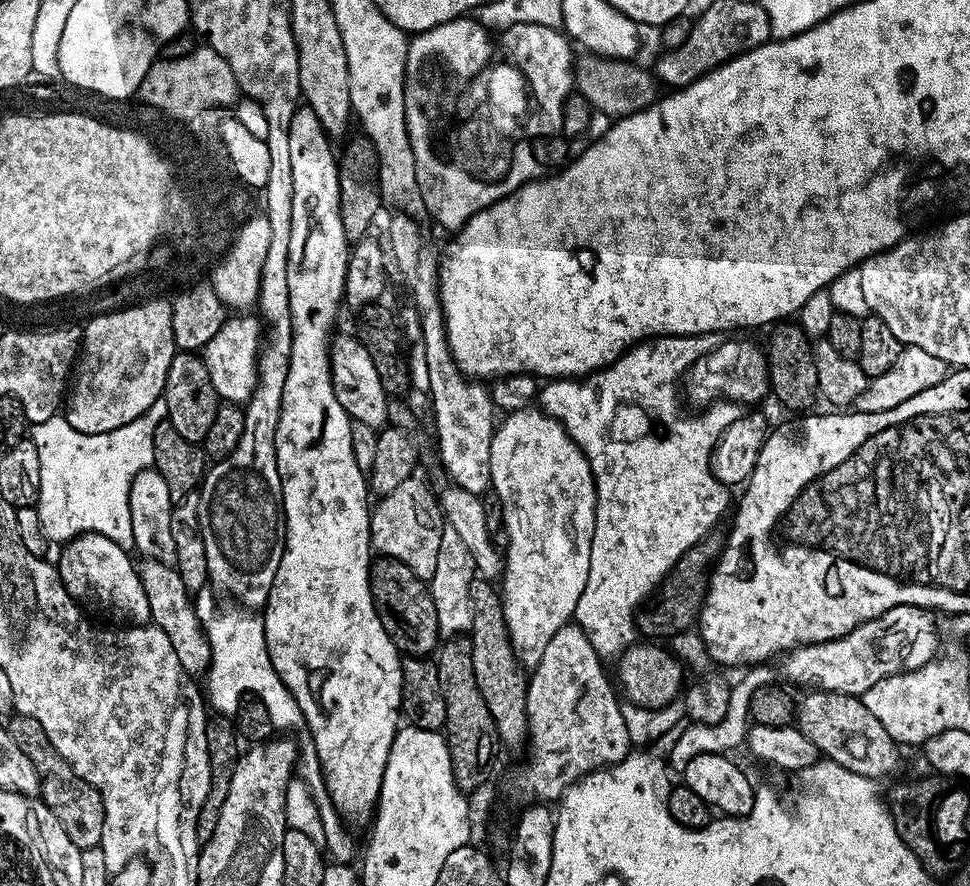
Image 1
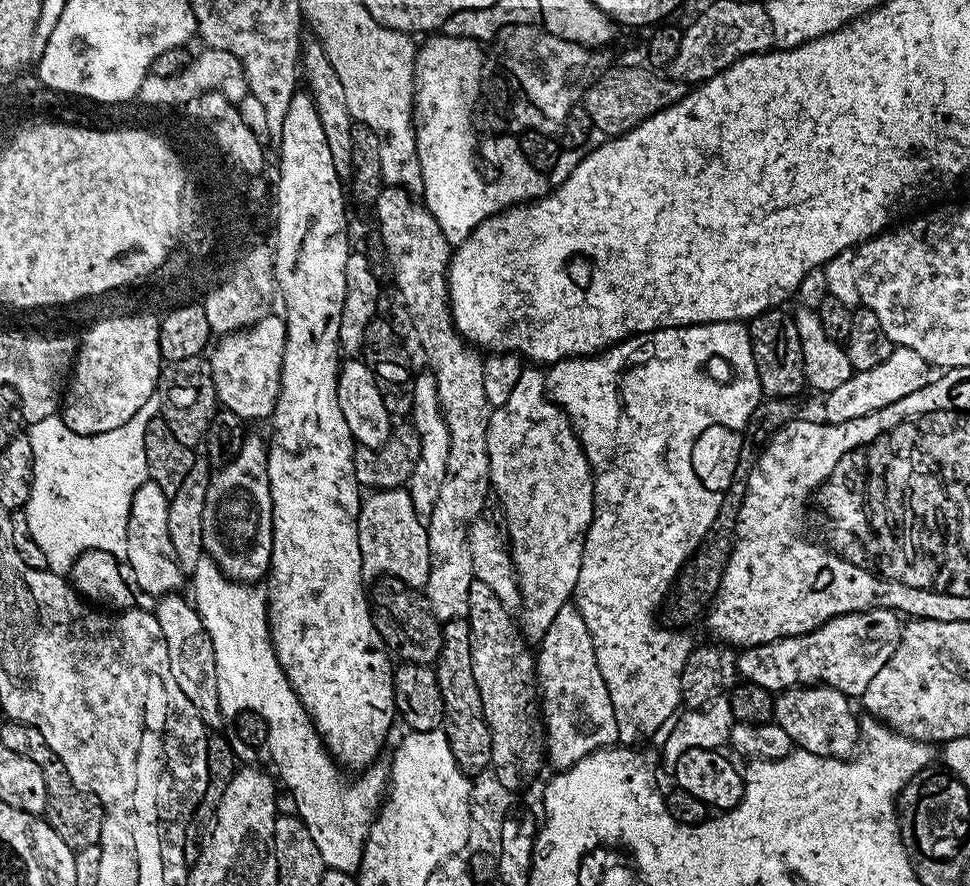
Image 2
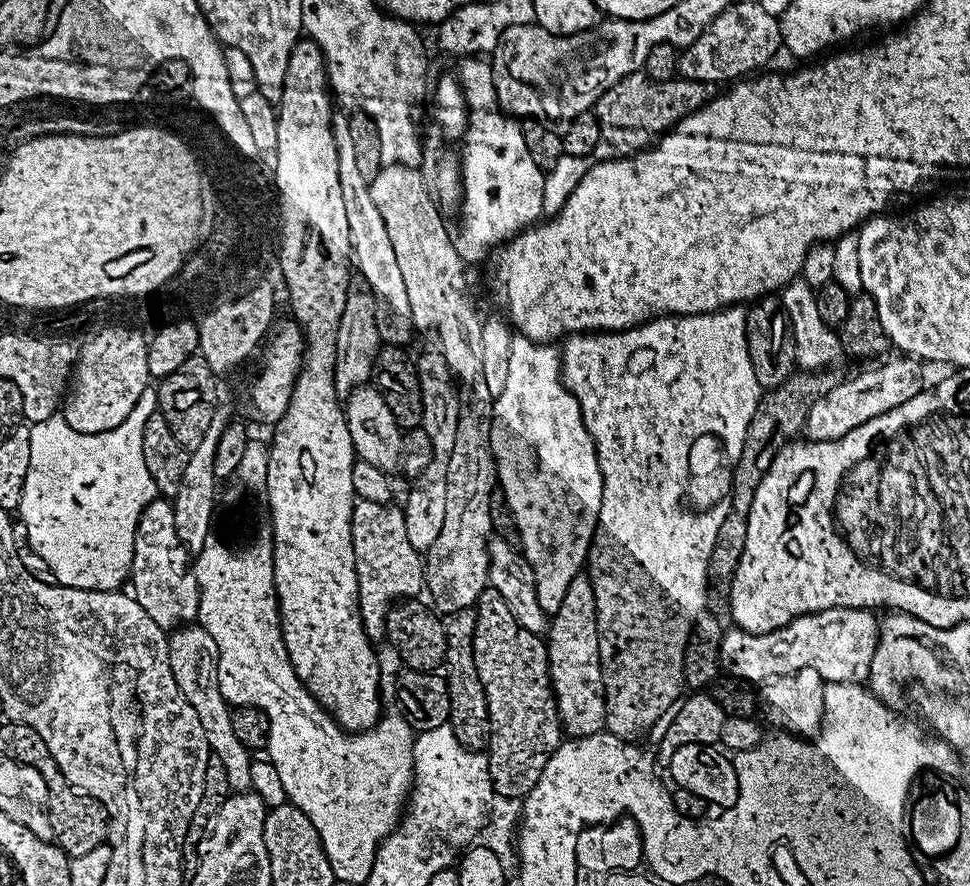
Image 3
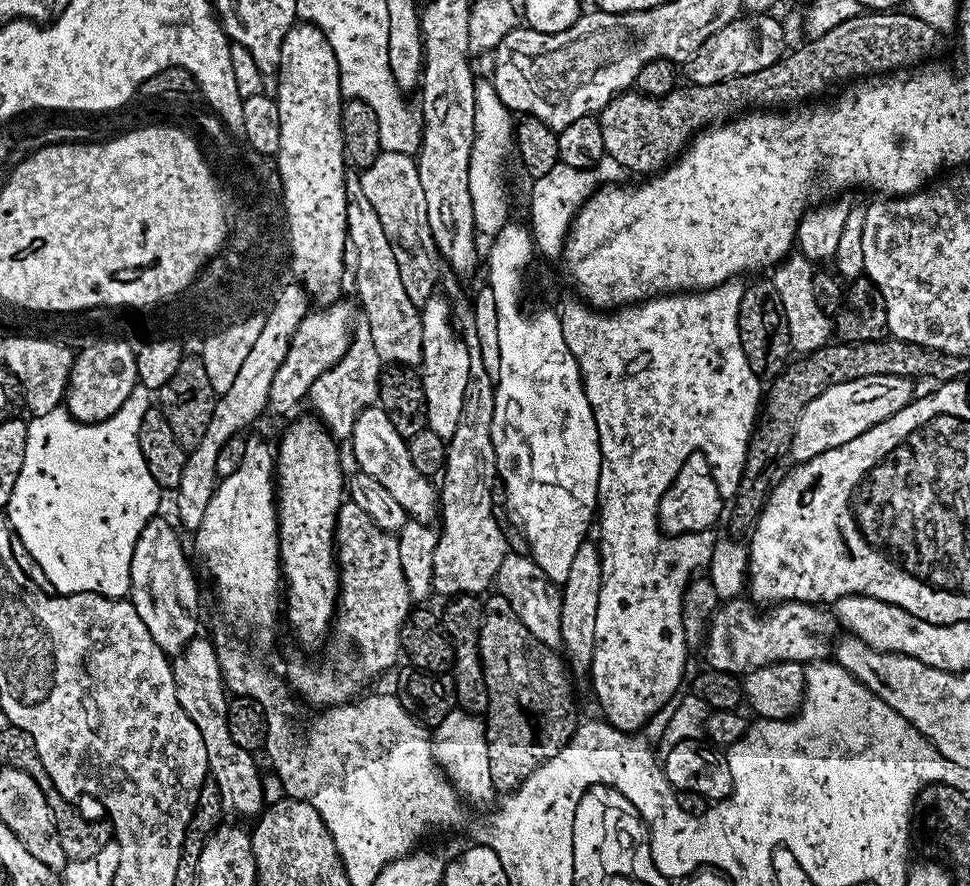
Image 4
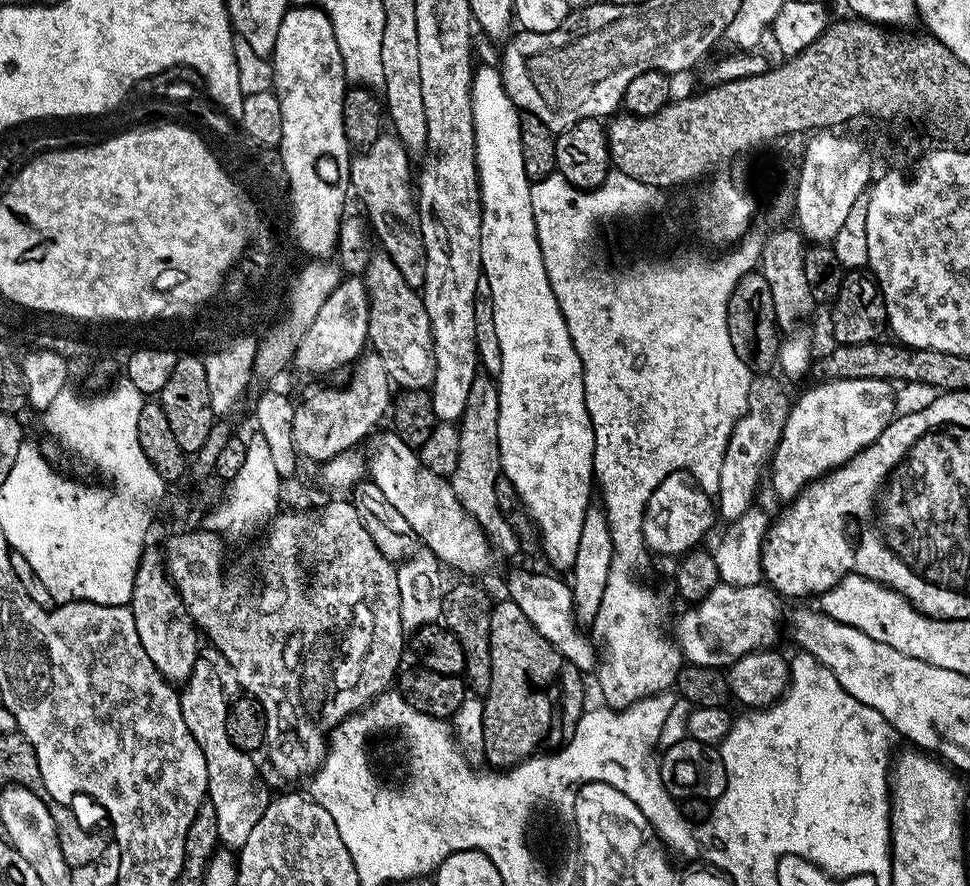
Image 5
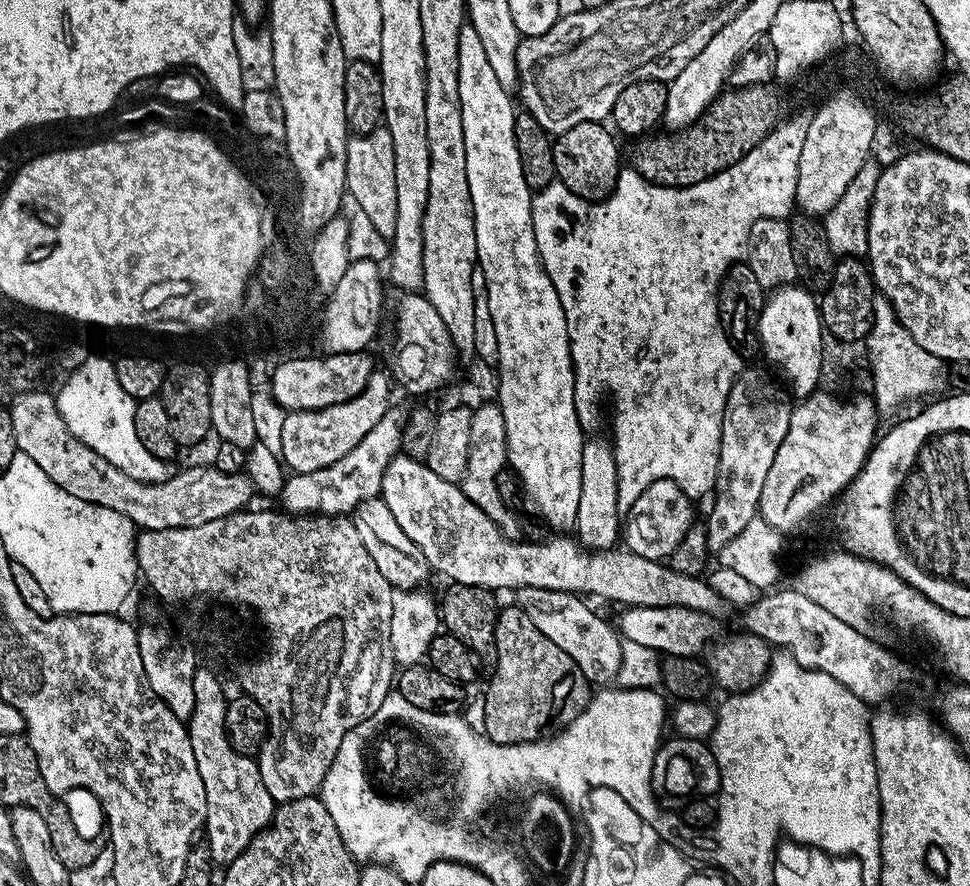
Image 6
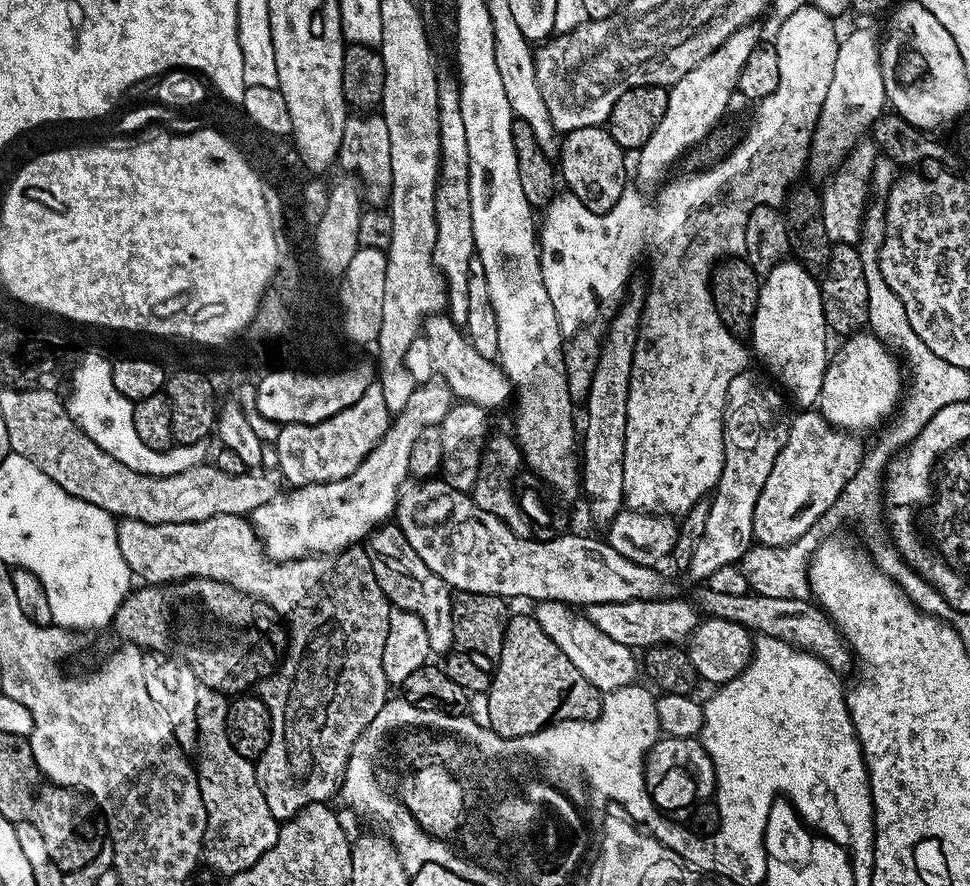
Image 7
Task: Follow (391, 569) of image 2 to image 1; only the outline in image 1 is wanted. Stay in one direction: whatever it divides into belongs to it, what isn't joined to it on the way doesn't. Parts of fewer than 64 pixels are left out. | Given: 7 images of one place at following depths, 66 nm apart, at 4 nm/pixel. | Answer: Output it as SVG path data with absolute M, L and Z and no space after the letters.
M413 474L410 478L406 478L406 482L402 482L402 486L398 486L398 490L394 490L388 496L379 497L375 501L370 512L368 529L372 535L372 547L381 557L397 559L398 562L408 566L414 574L418 574L420 580L431 581L434 565L438 562L438 546L442 535L442 513L437 493L431 492L419 480L419 475Z

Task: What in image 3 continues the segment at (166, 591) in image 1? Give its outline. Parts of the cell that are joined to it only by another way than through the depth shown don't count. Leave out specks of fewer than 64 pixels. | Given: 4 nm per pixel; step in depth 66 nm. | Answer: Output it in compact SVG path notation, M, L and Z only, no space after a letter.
M185 623L169 635L168 657L174 682L178 682L178 690L182 690L186 702L194 706L194 714L198 722L202 722L202 731L206 733L209 753L224 772L229 789L232 792L249 791L253 787L252 760L248 757L251 755L249 749L234 738L232 708L222 698L222 690L218 690L218 646L214 638L210 638L199 623Z

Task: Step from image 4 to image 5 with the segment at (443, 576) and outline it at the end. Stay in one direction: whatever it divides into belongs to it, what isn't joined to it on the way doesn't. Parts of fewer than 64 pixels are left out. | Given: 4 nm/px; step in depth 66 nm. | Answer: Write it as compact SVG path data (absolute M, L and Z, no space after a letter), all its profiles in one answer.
M477 375L474 386L470 386L470 398L466 398L466 410L460 415L458 427L458 466L454 466L450 483L458 502L475 518L484 531L488 543L497 553L517 555L516 536L510 530L508 520L498 506L496 485L501 479L500 447L498 446L498 406L500 390L491 375Z

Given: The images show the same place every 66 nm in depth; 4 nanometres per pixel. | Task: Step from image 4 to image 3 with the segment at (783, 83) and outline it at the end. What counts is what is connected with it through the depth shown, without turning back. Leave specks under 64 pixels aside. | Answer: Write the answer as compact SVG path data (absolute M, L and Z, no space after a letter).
M643 71L632 72L614 82L614 86L602 93L595 102L600 138L620 154L641 151L663 136L669 128L675 127L681 118L708 103L717 92L717 85L704 84L701 80L652 80Z

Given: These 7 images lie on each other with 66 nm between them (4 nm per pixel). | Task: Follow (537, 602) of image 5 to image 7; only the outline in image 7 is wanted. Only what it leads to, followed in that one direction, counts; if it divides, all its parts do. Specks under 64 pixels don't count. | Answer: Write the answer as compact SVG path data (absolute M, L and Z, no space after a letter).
M557 600L539 601L535 608L534 615L538 626L542 626L542 630L546 630L546 634L550 634L554 646L558 646L562 650L562 654L566 654L566 658L570 658L570 662L574 662L574 666L578 666L581 674L601 694L618 690L637 679L637 653L631 648L622 646L622 642L614 642L614 638L610 638L602 630L598 630L598 626L589 622L587 615L575 616L572 613L575 611L569 605Z

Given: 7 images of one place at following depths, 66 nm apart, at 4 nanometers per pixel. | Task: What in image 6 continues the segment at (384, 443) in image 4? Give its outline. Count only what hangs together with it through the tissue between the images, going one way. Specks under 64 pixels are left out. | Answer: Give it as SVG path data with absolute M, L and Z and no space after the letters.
M398 454L386 466L386 474L382 478L380 496L386 506L394 514L395 521L402 526L402 531L422 550L426 562L431 571L438 574L441 572L454 584L466 586L478 586L489 590L501 590L500 588L541 588L542 590L558 590L559 592L574 592L588 596L601 596L604 600L613 600L619 606L630 608L689 608L698 610L707 616L723 618L730 612L730 605L718 590L712 588L707 579L678 574L667 563L652 560L648 556L639 556L627 550L609 550L607 552L592 552L581 548L575 539L556 540L549 539L546 544L529 544L520 540L508 540L498 530L470 498L466 498L463 487L460 484L446 482L446 478L438 478L434 470L430 470L427 463L415 460L409 456Z

